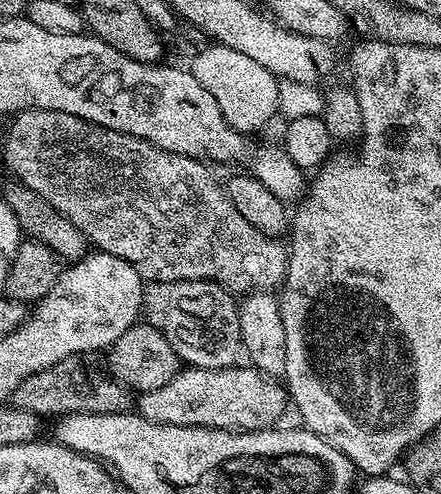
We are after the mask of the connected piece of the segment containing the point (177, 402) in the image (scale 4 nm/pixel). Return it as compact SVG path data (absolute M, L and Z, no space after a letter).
M253 367L238 368L183 368L168 383L164 383L164 387L156 387L156 391L141 394L137 398L137 412L158 425L183 425L231 431L277 426L281 422L278 420L281 419L286 405L288 409L287 390L277 380L259 373Z

